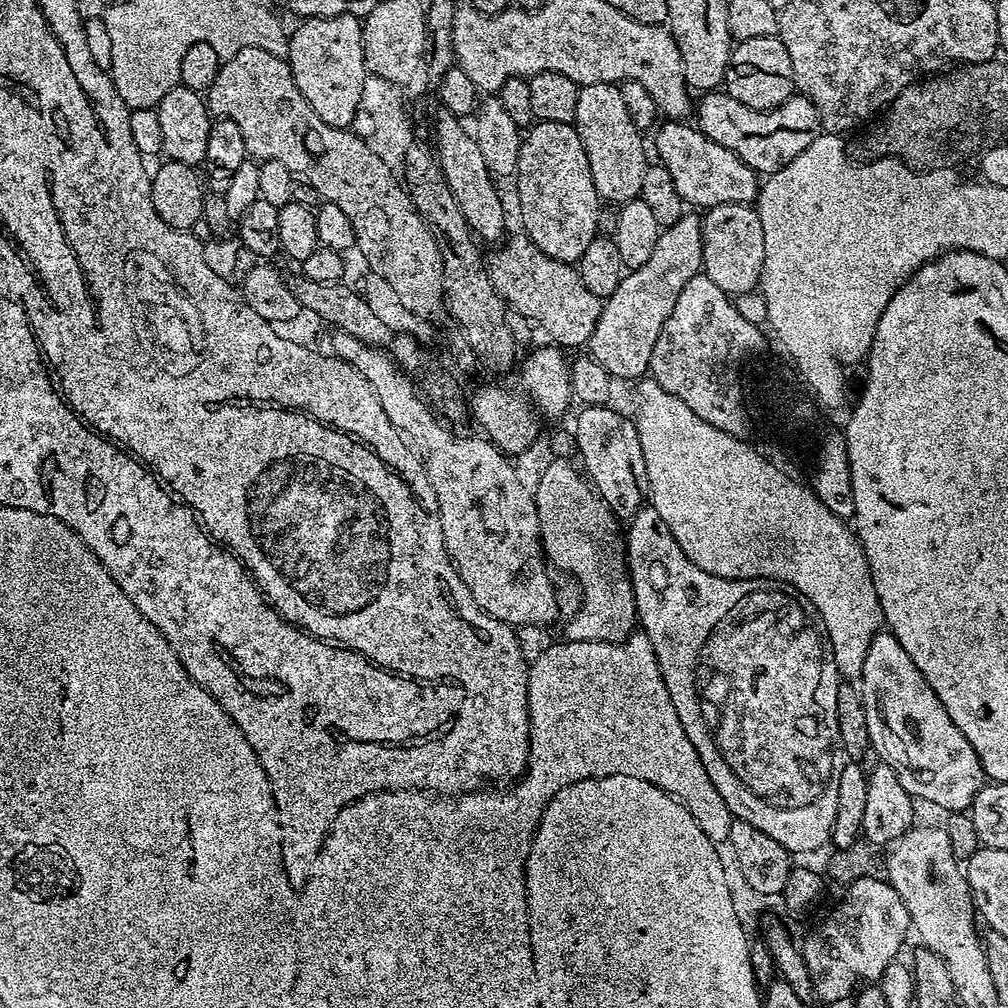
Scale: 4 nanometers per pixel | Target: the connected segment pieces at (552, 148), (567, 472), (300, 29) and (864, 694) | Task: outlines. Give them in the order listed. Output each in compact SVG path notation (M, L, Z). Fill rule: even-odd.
M542 120L533 123L523 133L520 141L518 166L514 173L516 196L520 199L520 216L524 219L523 231L542 254L575 265L586 254L586 246L597 238L598 214L602 201L594 186L594 174L590 174L590 158L586 158L586 146L578 134L575 123Z
M552 458L536 488L534 484L540 542L547 563L553 569L569 572L580 583L580 609L565 626L563 635L569 640L618 644L627 640L638 624L622 528L587 475L579 467L576 469L568 463L572 462Z
M309 16L299 21L296 29L288 36L288 55L286 57L294 82L302 90L302 98L310 102L314 114L335 128L353 127L356 115L361 115L362 86L366 75L364 62L364 26L359 16Z
M881 630L870 642L870 650L866 650L866 658L862 662L862 670L858 677L858 693L866 714L866 726L869 728L869 742L873 749L880 751L883 763L892 768L898 782L905 787L909 795L917 801L925 800L936 808L945 808L945 813L964 812L972 805L972 799L986 784L984 767L980 764L974 746L954 726L950 714L946 714L946 706L938 702L938 694L930 690L930 682L918 670L918 666L902 650L902 642L894 638L892 633Z

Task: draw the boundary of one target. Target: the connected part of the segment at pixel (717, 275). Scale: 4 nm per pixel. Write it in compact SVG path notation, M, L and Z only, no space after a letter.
M719 204L703 213L704 226L704 267L703 275L714 282L723 292L733 298L740 298L744 292L753 291L760 283L764 269L764 235L759 211L752 204Z

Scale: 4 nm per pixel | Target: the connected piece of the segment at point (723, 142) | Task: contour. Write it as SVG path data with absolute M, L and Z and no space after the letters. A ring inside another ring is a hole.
M723 90L706 92L699 98L701 100L695 105L694 117L696 116L695 123L705 138L738 154L738 158L742 158L742 162L746 162L746 166L750 166L757 174L782 170L794 162L794 158L798 158L798 154L802 154L802 150L806 150L814 138L822 135L820 115L814 102L799 94L792 95L785 104L771 108L768 112L742 106L738 98L729 96Z

